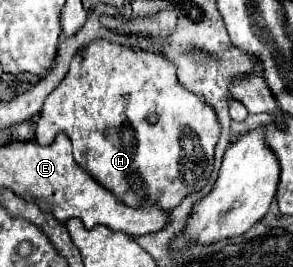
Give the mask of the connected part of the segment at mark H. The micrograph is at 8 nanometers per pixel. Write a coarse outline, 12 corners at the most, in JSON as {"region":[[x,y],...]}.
{"region":[[93,41],[35,129],[129,207],[207,183],[219,123],[161,53]]}

